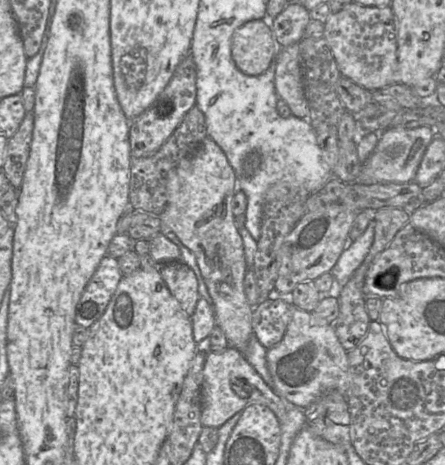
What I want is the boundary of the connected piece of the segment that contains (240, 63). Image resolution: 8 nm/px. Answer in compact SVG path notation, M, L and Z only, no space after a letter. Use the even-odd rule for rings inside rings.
M268 18L248 21L232 35L232 60L245 75L258 76L270 66L278 44Z

